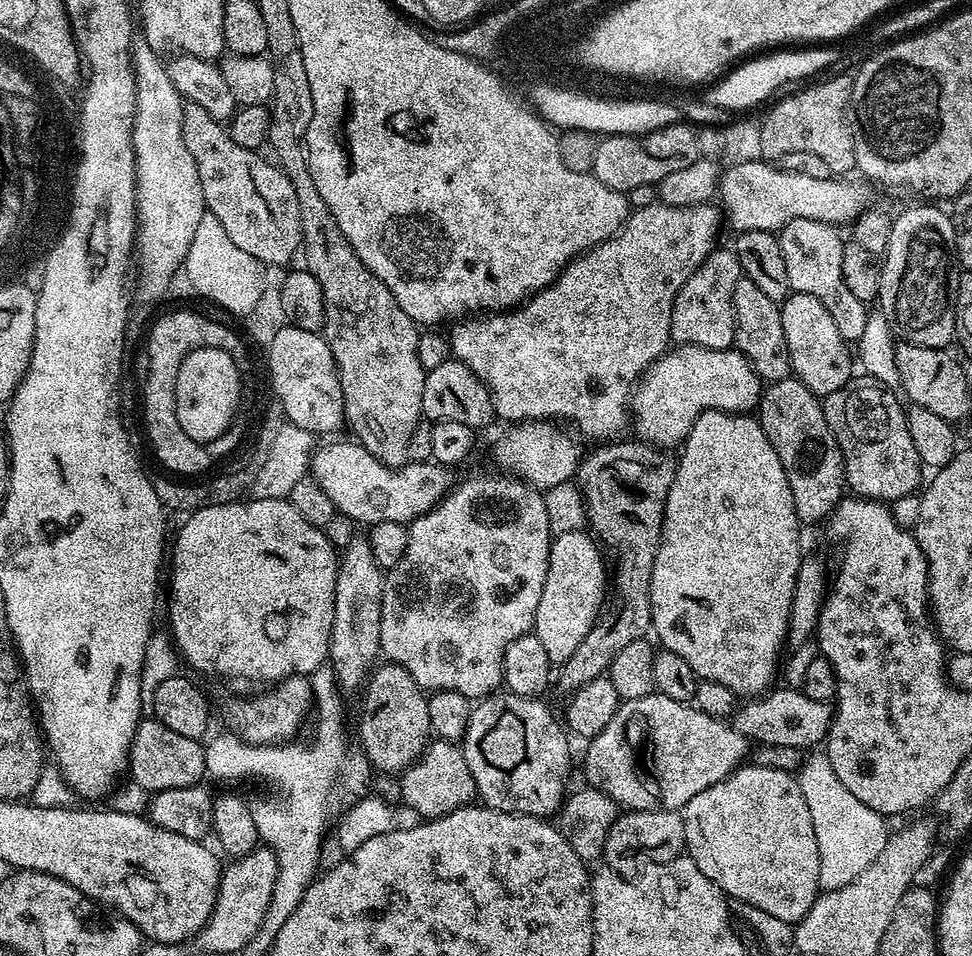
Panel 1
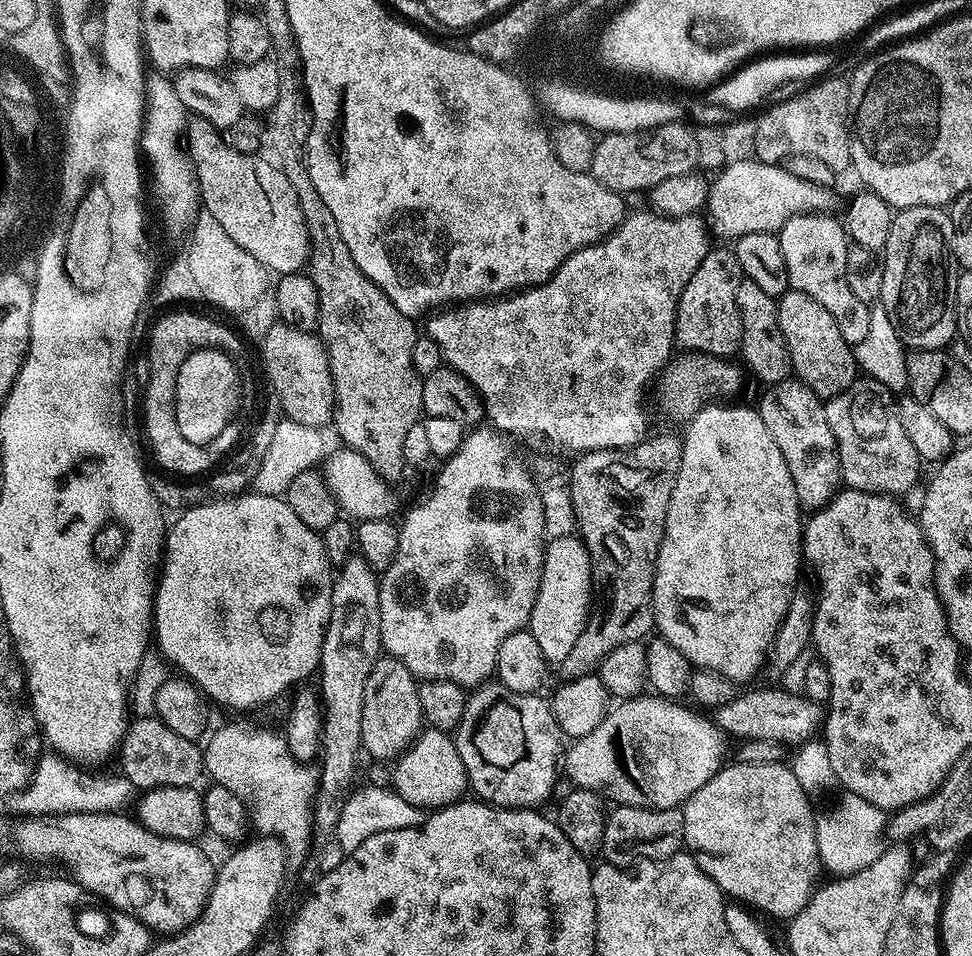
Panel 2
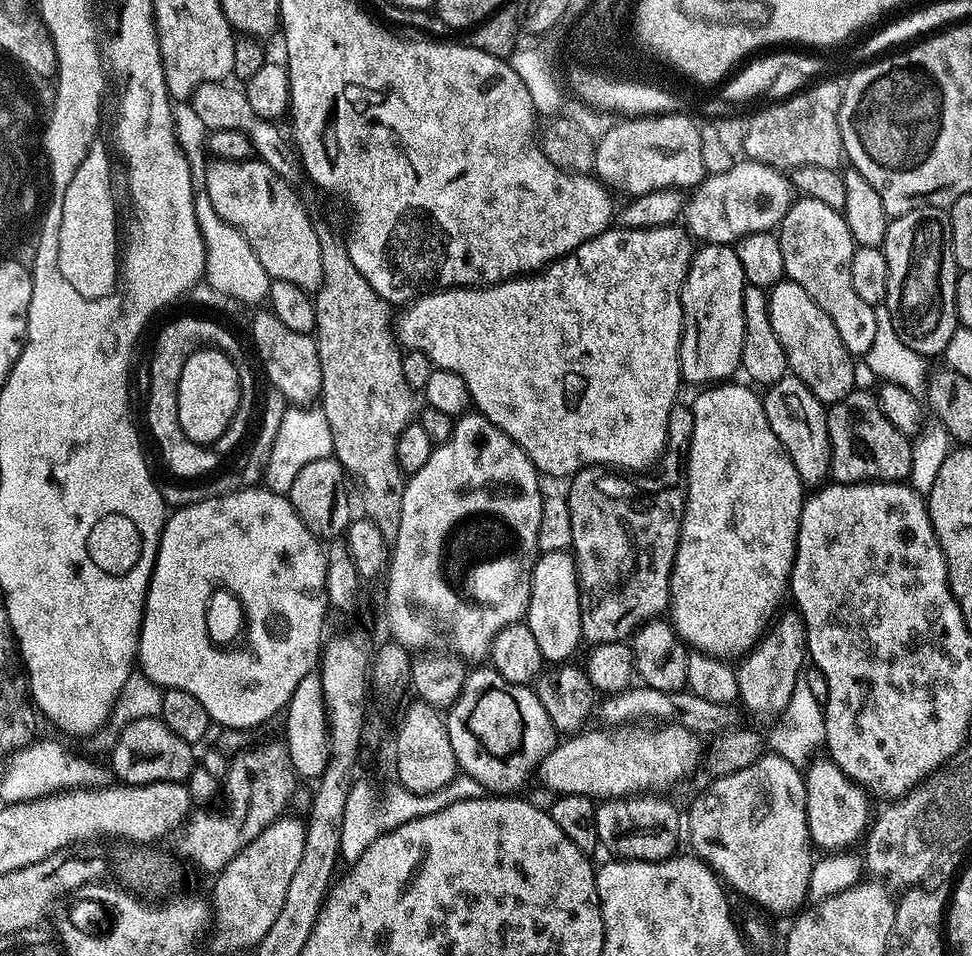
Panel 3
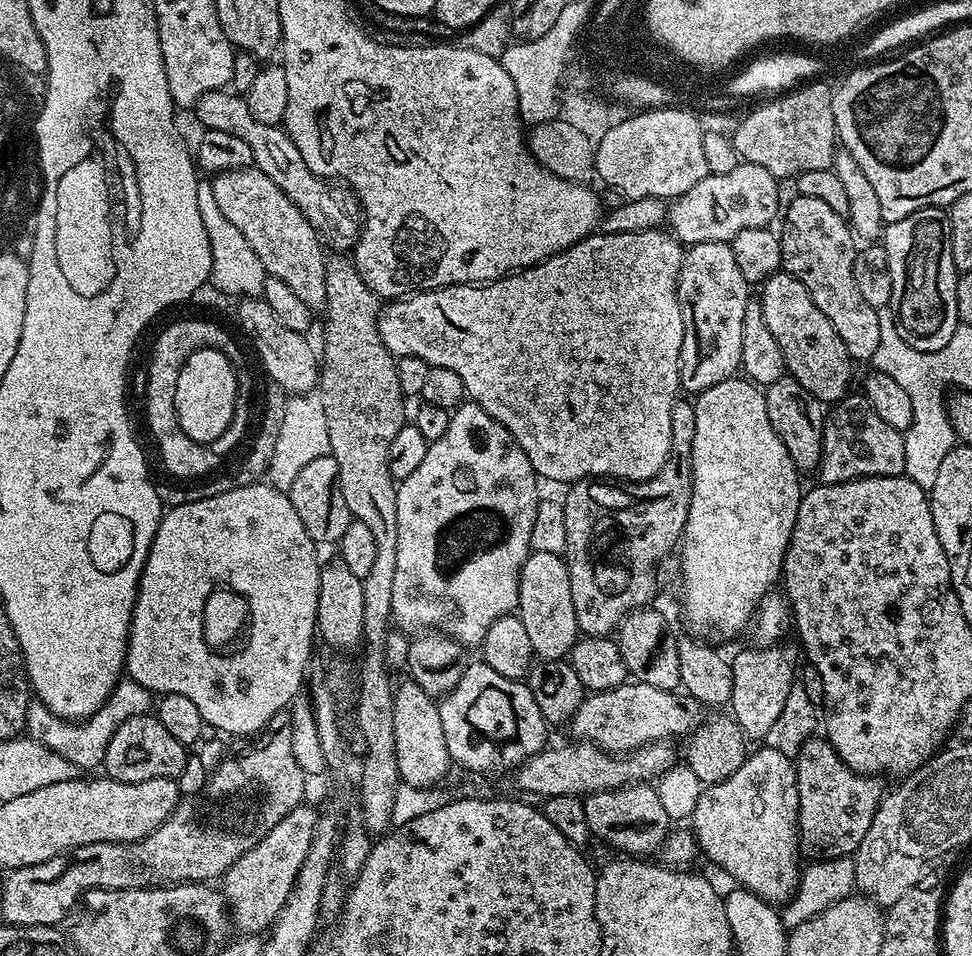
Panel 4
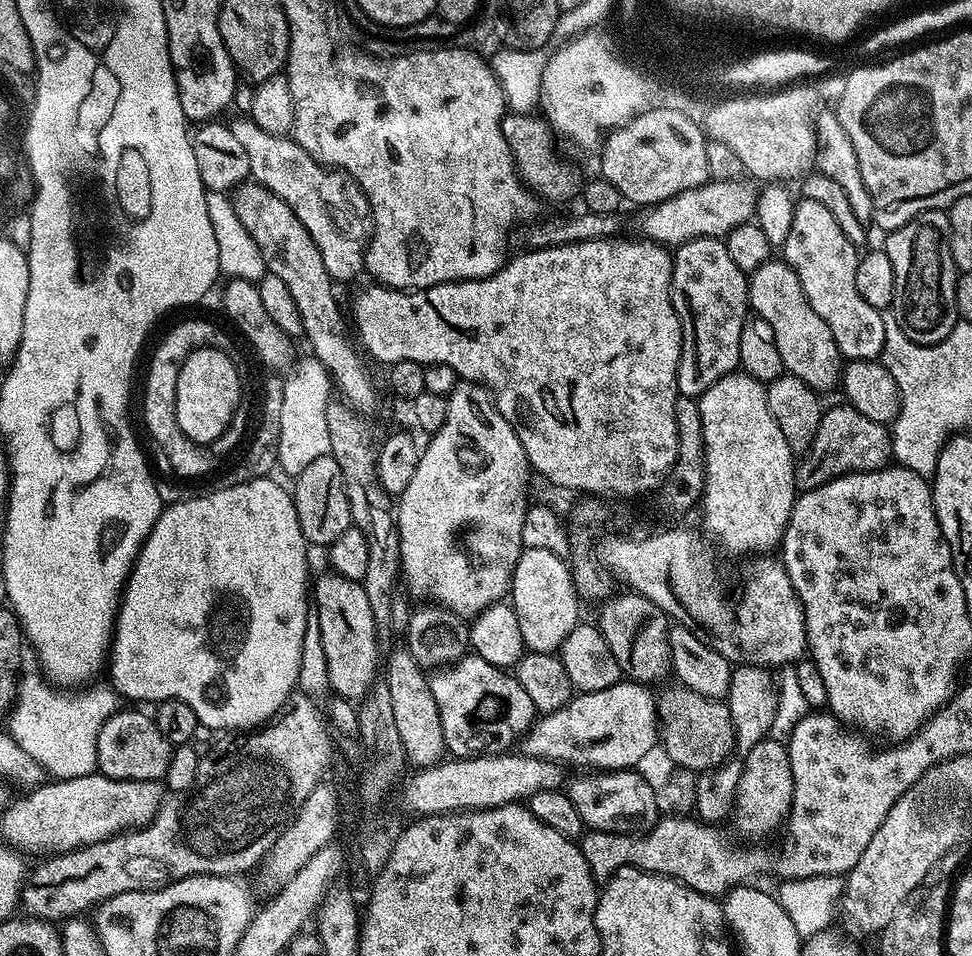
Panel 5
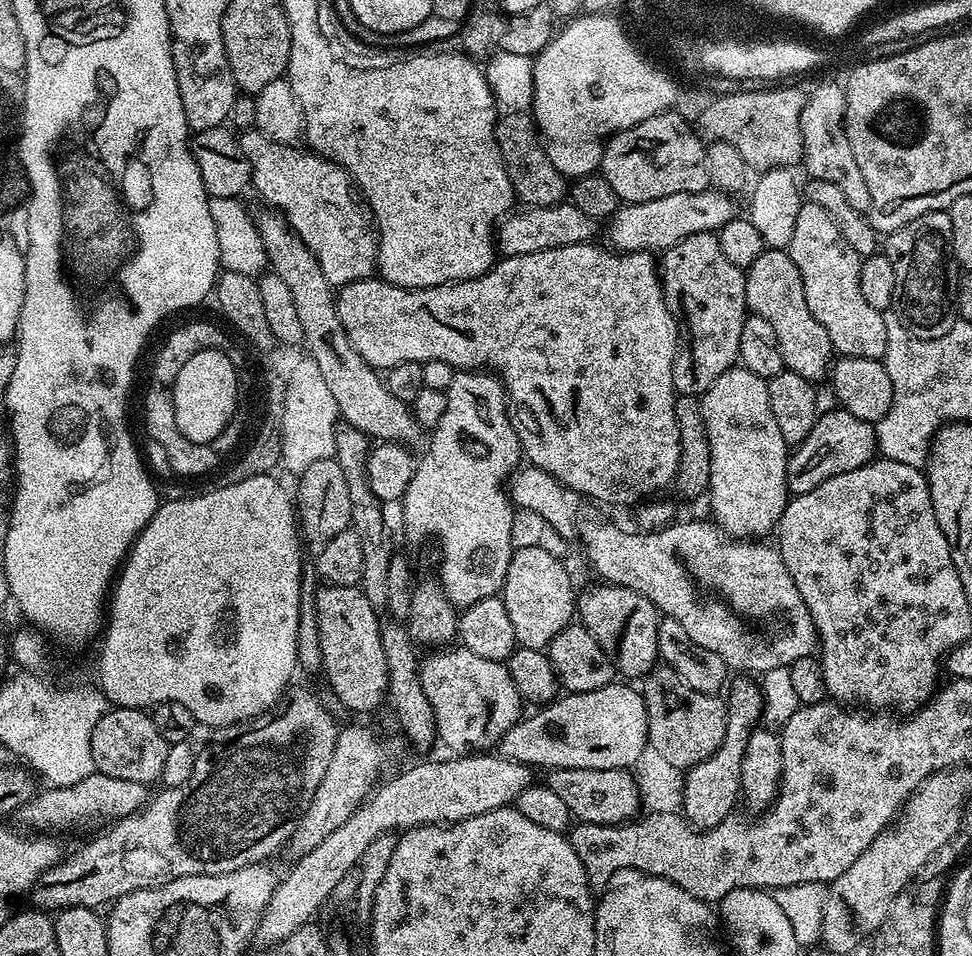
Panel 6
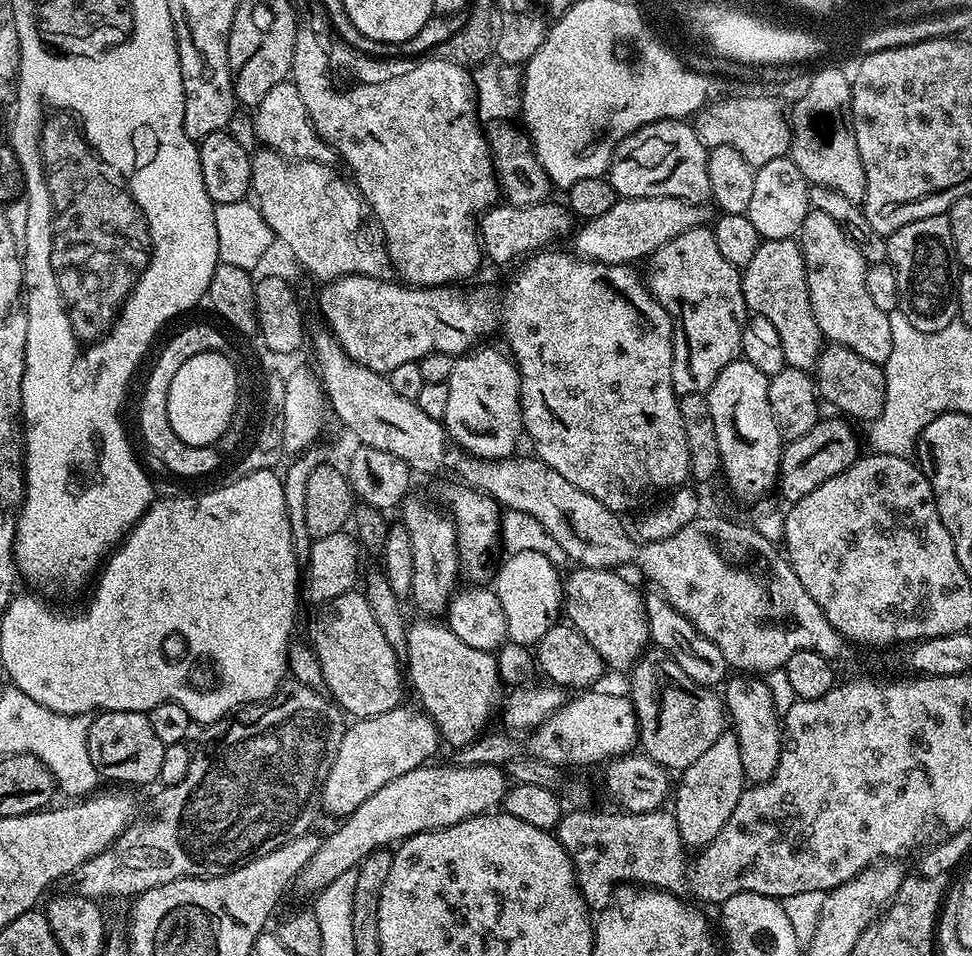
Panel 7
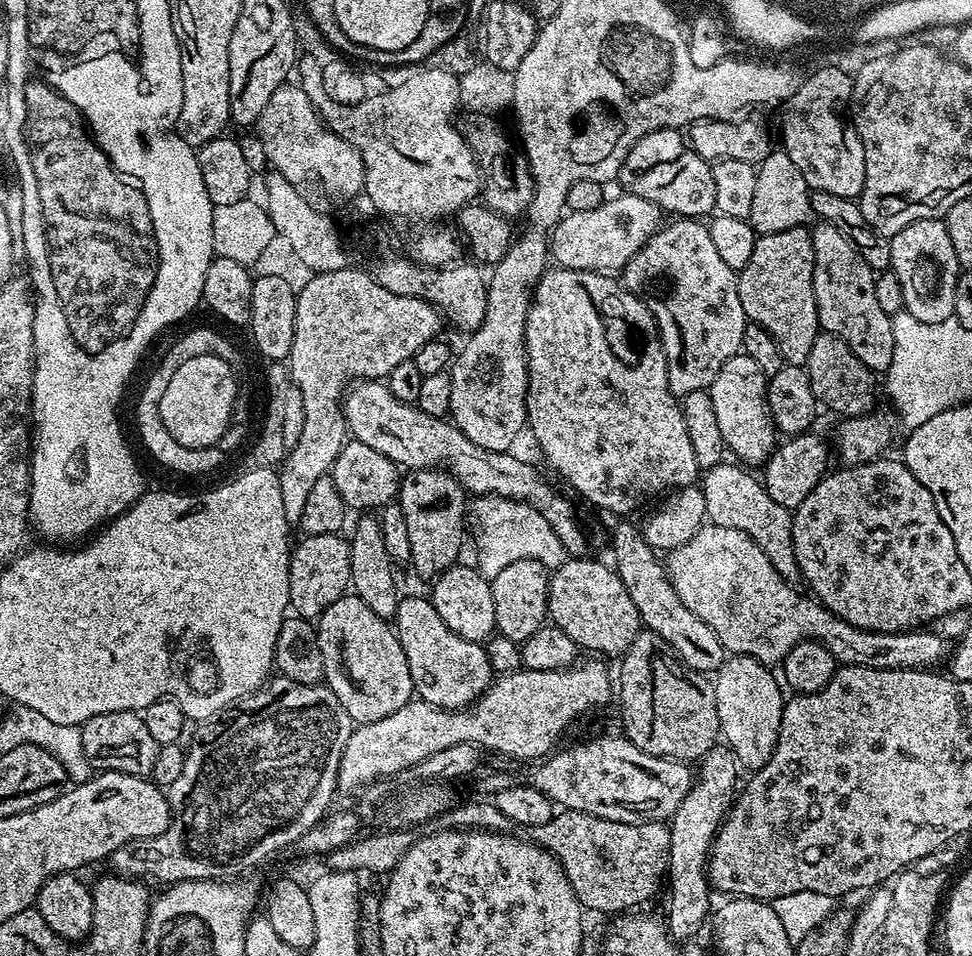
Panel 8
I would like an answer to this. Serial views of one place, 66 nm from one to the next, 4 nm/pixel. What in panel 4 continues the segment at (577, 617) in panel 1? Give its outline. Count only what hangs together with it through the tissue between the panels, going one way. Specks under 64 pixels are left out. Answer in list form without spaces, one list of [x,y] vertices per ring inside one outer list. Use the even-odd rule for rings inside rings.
[[[532,552],[529,555],[528,560],[522,566],[522,574],[520,575],[518,615],[522,626],[526,626],[526,635],[530,637],[530,646],[533,653],[541,661],[563,661],[571,653],[572,645],[578,639],[578,629],[576,626],[576,615],[574,614],[574,598],[570,594],[568,566],[561,557],[554,554],[542,554],[541,552]]]

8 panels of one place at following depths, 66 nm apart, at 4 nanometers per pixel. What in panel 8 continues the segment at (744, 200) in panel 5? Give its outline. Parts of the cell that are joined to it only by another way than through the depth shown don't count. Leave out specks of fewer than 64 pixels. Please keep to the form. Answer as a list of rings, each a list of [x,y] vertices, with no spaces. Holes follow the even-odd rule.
[[[619,194],[594,210],[568,212],[550,233],[550,256],[561,268],[616,274],[662,226],[662,210],[646,198]]]

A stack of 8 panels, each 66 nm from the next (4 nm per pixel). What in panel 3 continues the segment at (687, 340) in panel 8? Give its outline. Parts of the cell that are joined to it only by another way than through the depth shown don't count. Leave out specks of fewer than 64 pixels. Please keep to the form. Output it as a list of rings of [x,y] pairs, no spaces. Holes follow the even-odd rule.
[[[704,244],[695,249],[682,286],[682,338],[680,339],[680,374],[696,386],[724,382],[738,372],[744,341],[744,289],[746,281],[738,254],[730,244]]]

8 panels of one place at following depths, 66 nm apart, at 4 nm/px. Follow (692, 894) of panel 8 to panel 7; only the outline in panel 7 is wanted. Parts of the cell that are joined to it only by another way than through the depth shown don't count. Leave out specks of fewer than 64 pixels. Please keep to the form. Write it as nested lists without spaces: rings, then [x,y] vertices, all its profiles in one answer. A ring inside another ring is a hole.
[[[726,730],[713,742],[695,762],[690,762],[680,773],[680,785],[675,785],[674,799],[670,811],[676,818],[678,834],[685,849],[699,850],[705,848],[730,822],[738,798],[742,798],[746,787],[746,777],[742,770],[742,753],[738,751],[738,738],[735,731]],[[676,796],[676,801],[675,800]]]

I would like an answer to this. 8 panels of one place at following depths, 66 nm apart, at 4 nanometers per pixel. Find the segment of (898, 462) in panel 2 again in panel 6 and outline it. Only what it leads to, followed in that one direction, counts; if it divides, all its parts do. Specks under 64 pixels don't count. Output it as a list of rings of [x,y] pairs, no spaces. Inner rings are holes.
[[[833,406],[829,412],[821,411],[816,417],[810,434],[801,444],[795,445],[788,457],[788,491],[792,496],[801,496],[814,486],[822,486],[826,478],[838,478],[838,474],[846,474],[850,470],[858,470],[862,466],[877,459],[876,430],[869,421],[854,418],[845,408]]]

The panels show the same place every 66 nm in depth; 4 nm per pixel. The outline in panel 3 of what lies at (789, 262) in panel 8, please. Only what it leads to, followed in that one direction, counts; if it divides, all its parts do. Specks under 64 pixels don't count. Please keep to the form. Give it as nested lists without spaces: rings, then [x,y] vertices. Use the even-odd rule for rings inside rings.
[[[787,278],[779,280],[768,292],[768,309],[774,334],[778,334],[782,350],[786,350],[789,373],[798,377],[812,391],[814,398],[831,406],[854,391],[857,361],[850,350],[846,350],[834,322],[830,322],[830,314],[826,314],[826,310],[822,310],[798,282]]]

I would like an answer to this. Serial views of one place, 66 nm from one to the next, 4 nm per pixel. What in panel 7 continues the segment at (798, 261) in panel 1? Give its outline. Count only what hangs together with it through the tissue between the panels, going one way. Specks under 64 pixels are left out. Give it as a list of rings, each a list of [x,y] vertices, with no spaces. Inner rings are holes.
[[[810,210],[806,214],[798,243],[806,262],[810,306],[825,341],[846,346],[875,364],[887,365],[890,358],[889,313],[878,310],[870,298],[866,286],[869,264],[862,258],[858,246],[854,246],[851,238],[842,234],[842,226],[838,226],[834,218],[822,214],[822,210]]]

